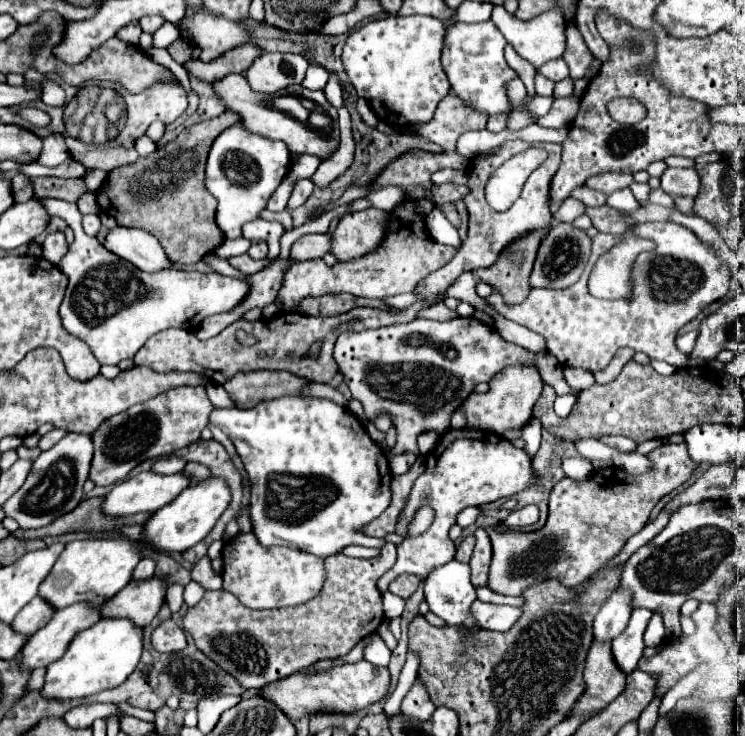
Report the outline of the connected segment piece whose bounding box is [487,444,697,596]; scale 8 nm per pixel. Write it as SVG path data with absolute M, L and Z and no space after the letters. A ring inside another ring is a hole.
M663 444L657 450L649 454L653 460L653 470L641 476L629 476L621 468L603 468L597 470L587 482L573 482L569 478L563 478L555 484L549 498L549 520L547 524L537 532L495 532L493 528L487 528L491 542L493 542L493 560L489 570L489 588L497 594L505 596L521 596L523 590L529 584L557 578L563 586L575 586L583 580L587 580L591 574L595 574L599 568L603 568L615 554L621 552L625 542L637 534L647 522L649 514L655 508L655 504L679 488L697 468L695 462L691 462L687 454L685 444Z

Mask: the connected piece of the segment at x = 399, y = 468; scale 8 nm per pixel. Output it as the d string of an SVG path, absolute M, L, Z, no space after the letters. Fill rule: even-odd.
M405 453L395 456L389 461L392 473L402 474L409 470L409 465L404 454Z

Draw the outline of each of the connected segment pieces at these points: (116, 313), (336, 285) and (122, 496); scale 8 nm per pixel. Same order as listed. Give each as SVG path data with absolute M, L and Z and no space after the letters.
M43 200L43 206L47 208L51 217L61 216L75 232L75 242L69 246L69 252L59 262L59 270L65 272L69 278L67 294L61 304L63 326L71 334L85 340L101 364L119 364L125 358L133 358L135 352L155 332L161 332L167 328L195 330L203 318L213 316L213 314L221 314L221 312L231 312L235 306L239 306L245 300L245 296L249 292L249 284L245 280L221 276L217 272L201 274L201 272L183 272L177 268L165 268L165 272L153 272L153 274L143 272L143 270L135 268L131 262L107 252L99 244L97 238L91 238L83 232L83 228L81 228L83 216L81 216L77 204L69 204L63 200Z
M405 198L405 204L393 210L389 228L391 232L387 234L383 248L379 248L379 252L373 252L369 256L349 260L349 262L337 262L335 266L327 266L321 258L293 264L287 270L283 286L279 290L279 300L285 304L285 310L297 310L299 300L307 296L349 292L363 298L385 300L395 294L413 292L423 278L427 278L431 272L445 266L457 252L453 246L443 246L431 240L431 236L425 230L423 216L415 212L413 200Z
M139 472L117 484L105 498L103 510L111 516L125 516L137 512L157 512L169 504L193 480L179 472L171 476L155 472Z

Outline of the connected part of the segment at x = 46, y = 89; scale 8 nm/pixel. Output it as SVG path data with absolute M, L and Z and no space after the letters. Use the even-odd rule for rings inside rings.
M43 80L43 102L49 106L65 106L65 92L63 88L53 80Z

